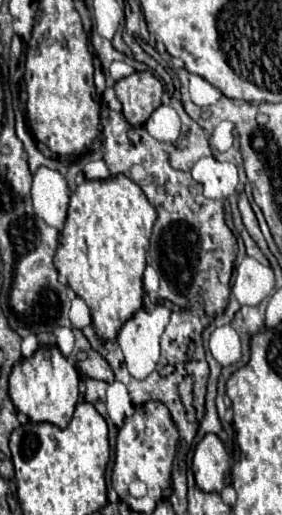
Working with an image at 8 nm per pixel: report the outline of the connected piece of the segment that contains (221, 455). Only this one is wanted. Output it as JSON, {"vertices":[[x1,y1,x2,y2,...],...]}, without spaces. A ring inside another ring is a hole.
{"vertices":[[208,433,196,445,192,463,196,485,202,491,222,491,230,483,230,455,218,435]]}

